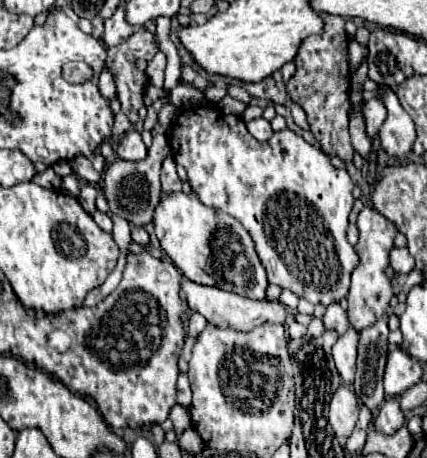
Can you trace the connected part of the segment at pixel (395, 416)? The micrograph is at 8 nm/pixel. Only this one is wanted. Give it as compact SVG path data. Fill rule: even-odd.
M386 400L384 406L378 410L378 416L374 420L376 424L376 430L386 434L386 436L392 436L396 430L400 430L404 426L404 414L398 406L398 400Z

